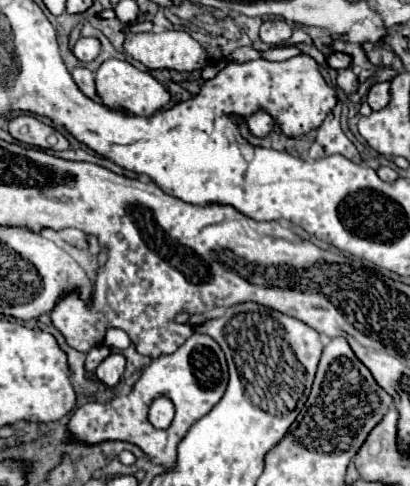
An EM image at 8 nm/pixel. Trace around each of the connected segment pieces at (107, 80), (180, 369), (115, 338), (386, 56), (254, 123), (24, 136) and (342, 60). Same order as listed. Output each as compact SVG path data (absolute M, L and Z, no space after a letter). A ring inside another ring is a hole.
M108 59L100 65L96 71L96 95L100 97L100 103L108 109L122 109L132 115L152 115L160 111L168 99L170 93L164 89L162 83L158 83L150 73L136 69L128 61L118 61L118 59Z
M194 333L176 353L154 359L142 371L140 379L136 381L134 389L128 395L116 397L116 399L108 401L106 405L98 403L98 401L90 401L90 403L84 403L82 407L78 407L74 411L74 415L70 417L70 421L68 421L68 439L72 443L84 443L84 445L98 445L102 441L126 441L126 443L132 443L132 445L140 447L148 455L148 459L152 463L158 463L158 465L164 465L164 467L172 467L174 461L176 461L176 445L188 433L190 425L194 421L198 421L200 417L204 417L222 399L222 395L226 391L226 383L228 383L228 365L226 365L226 357L224 357L220 345L210 335ZM160 395L170 397L172 403L176 405L176 417L174 417L174 421L172 421L172 425L168 429L156 429L146 417L150 403L156 397L160 397Z
M108 329L108 347L110 349L128 349L132 345L130 337L120 329Z
M364 43L364 49L366 49L366 55L368 59L378 65L378 67L392 67L394 63L394 53L390 49L384 49L384 47L374 47L374 43Z
M262 111L254 113L254 115L246 121L246 125L248 125L248 129L250 129L250 133L252 133L254 137L266 137L266 135L274 129L272 117L270 117L268 113L262 113Z
M18 115L18 117L10 119L6 129L16 141L38 147L38 149L46 149L46 137L54 133L52 127L40 123L38 119L30 117L30 115Z
M332 53L328 57L328 65L334 69L348 69L352 65L352 57L346 53Z

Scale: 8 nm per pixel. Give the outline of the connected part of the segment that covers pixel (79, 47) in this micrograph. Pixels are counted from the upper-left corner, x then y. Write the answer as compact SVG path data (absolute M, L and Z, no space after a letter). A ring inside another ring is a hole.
M82 37L82 39L78 39L76 45L74 45L74 55L76 55L82 63L94 61L98 53L100 53L100 41L94 39L94 37Z

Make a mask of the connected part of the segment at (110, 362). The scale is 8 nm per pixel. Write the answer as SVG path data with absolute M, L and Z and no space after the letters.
M110 353L110 355L98 365L96 377L98 377L98 381L102 381L104 385L114 387L114 385L118 385L118 381L122 379L124 369L126 369L126 359L124 359L124 355L120 355L120 353Z

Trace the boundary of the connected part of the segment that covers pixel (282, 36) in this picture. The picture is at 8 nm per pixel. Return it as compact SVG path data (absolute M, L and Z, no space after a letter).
M266 19L260 27L260 39L270 45L284 45L292 35L292 27L284 19Z

